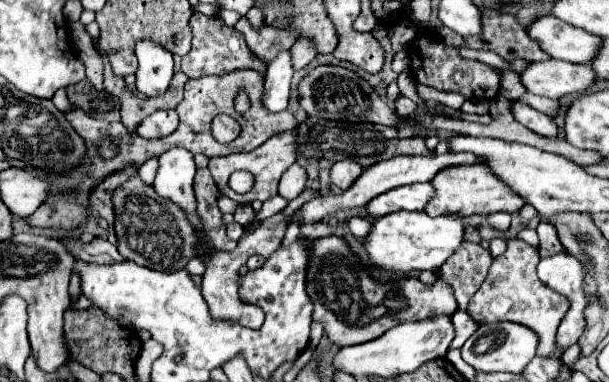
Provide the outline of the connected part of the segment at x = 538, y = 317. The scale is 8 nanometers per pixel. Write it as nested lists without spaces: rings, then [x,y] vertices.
[[[508,240],[508,250],[494,258],[490,272],[480,286],[480,290],[472,296],[468,314],[478,322],[478,324],[488,324],[488,322],[518,322],[528,328],[532,328],[538,334],[538,354],[540,356],[556,356],[560,358],[560,352],[554,348],[554,336],[560,320],[564,318],[568,310],[568,298],[554,292],[552,288],[544,286],[538,276],[536,276],[536,266],[538,266],[538,248],[530,246],[522,240]]]

